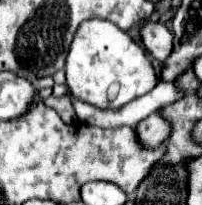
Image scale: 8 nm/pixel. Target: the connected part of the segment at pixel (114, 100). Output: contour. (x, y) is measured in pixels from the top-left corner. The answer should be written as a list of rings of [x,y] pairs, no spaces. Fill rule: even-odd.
[[[88,19],[80,23],[64,71],[70,93],[98,109],[120,109],[128,101],[154,89],[158,83],[158,75],[146,51],[136,45],[128,33],[106,19]]]

